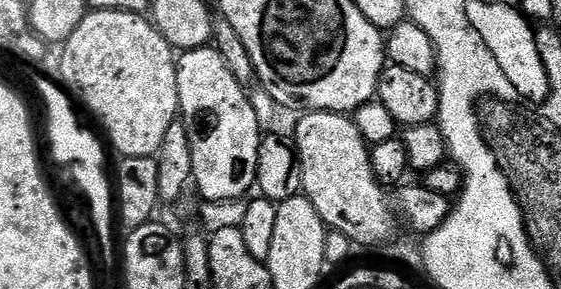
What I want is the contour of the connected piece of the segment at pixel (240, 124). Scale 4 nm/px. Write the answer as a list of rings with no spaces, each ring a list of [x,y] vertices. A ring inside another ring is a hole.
[[[205,47],[189,49],[179,54],[178,75],[179,116],[182,118],[192,152],[192,181],[194,189],[208,203],[238,201],[256,184],[258,147],[262,130],[254,115],[245,86],[230,75],[230,67],[222,59],[219,49]]]

